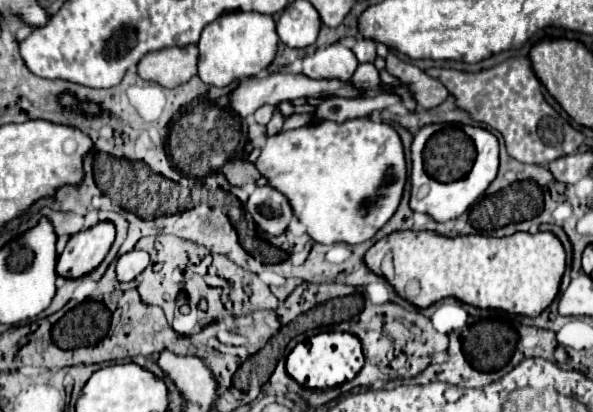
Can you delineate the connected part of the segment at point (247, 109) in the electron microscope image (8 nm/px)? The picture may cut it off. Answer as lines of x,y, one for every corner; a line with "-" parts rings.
266,74
266,76
252,76
244,82
240,82
230,94
228,94
228,108
238,118
252,116
260,106
272,104
278,106
284,100
296,100
302,96
344,96
344,98
356,98
360,92
352,88
350,82
340,80
312,80
304,74

